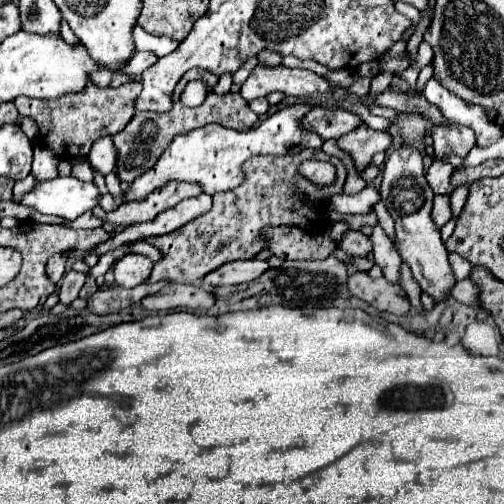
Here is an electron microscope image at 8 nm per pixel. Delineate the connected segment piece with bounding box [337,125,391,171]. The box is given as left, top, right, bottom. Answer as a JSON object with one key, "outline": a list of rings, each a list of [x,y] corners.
{"outline":[[[363,125],[363,127],[357,127],[355,131],[343,135],[337,143],[343,151],[347,151],[351,155],[355,169],[363,171],[375,153],[387,151],[391,147],[391,135],[387,131],[375,131],[367,125]]]}

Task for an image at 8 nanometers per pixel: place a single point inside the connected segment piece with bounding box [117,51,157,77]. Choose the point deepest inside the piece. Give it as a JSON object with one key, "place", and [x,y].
{"place":[141,60]}

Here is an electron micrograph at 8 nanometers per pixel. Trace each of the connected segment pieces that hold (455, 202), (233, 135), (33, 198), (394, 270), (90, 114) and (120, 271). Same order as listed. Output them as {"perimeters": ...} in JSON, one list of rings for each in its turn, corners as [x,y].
{"perimeters":[[[[459,185],[459,187],[455,187],[453,191],[451,191],[451,207],[453,207],[453,215],[455,217],[459,217],[459,213],[461,213],[461,209],[463,209],[463,203],[465,203],[465,199],[467,199],[467,191],[469,191],[469,187],[467,185]]],[[[295,103],[279,109],[277,113],[269,115],[259,127],[249,131],[235,131],[223,125],[207,125],[203,129],[195,129],[183,133],[173,139],[167,151],[159,157],[151,171],[145,171],[139,179],[133,181],[131,189],[125,195],[125,201],[141,201],[151,191],[163,187],[167,181],[191,181],[203,185],[203,191],[209,195],[231,191],[245,181],[243,163],[255,153],[271,153],[271,155],[285,155],[293,151],[301,151],[303,147],[321,147],[323,139],[317,133],[311,133],[303,127],[301,119],[313,109],[311,103]]],[[[55,177],[47,183],[37,183],[23,199],[23,205],[39,213],[77,219],[81,213],[99,205],[101,193],[95,183],[85,183],[75,177]]],[[[381,223],[373,225],[373,233],[371,233],[371,243],[373,243],[373,255],[375,255],[375,263],[383,269],[383,275],[387,279],[391,279],[393,283],[397,283],[399,279],[399,253],[393,247],[393,241],[387,237],[387,233],[383,231]]],[[[127,81],[117,89],[99,89],[95,85],[87,87],[83,95],[67,95],[67,99],[59,99],[59,103],[43,103],[39,99],[15,99],[15,107],[21,117],[35,119],[39,127],[41,141],[47,149],[51,149],[63,161],[75,161],[89,155],[91,145],[99,137],[115,135],[123,131],[123,127],[131,121],[135,113],[135,99],[141,93],[139,81]]],[[[127,253],[125,257],[121,257],[115,263],[115,281],[121,287],[135,287],[139,283],[143,283],[149,273],[153,269],[151,259],[147,259],[145,255],[135,255],[135,253]]]]}

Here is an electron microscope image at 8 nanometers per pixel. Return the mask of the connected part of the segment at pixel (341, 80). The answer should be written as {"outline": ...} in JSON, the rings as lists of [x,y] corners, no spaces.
{"outline":[[[339,69],[339,71],[331,71],[331,73],[327,73],[325,79],[329,79],[329,81],[335,83],[335,85],[341,85],[341,87],[351,87],[353,81],[355,81],[357,77],[353,75],[351,69]]]}

